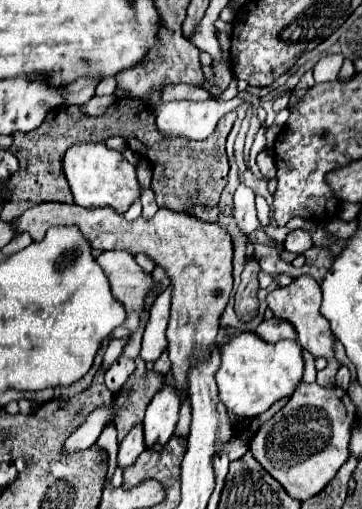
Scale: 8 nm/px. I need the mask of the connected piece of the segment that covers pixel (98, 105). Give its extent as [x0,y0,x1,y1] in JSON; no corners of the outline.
[81,94,119,116]

